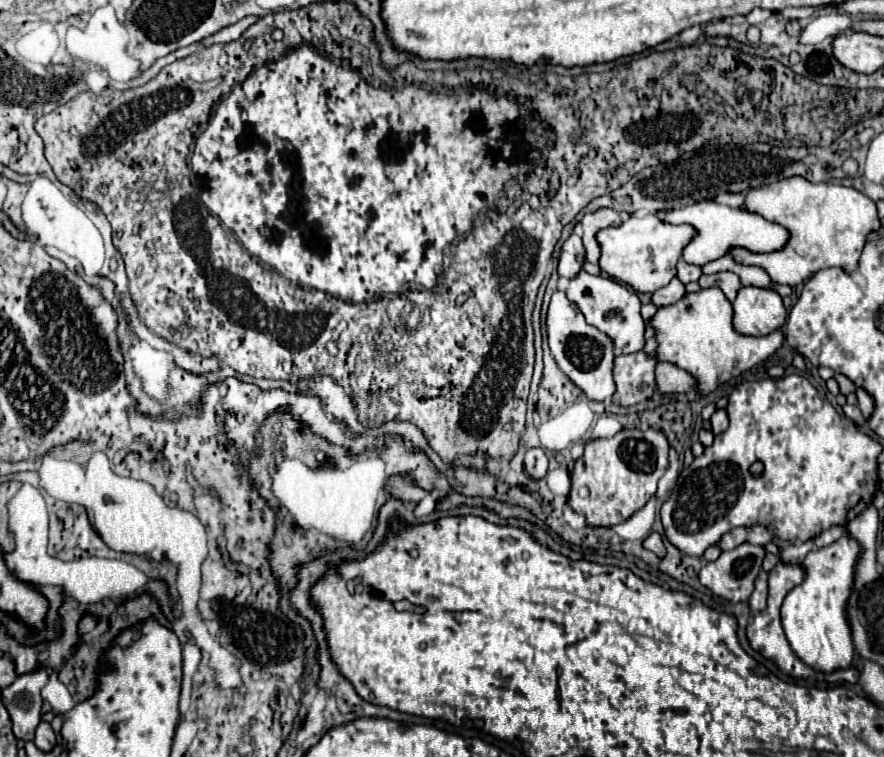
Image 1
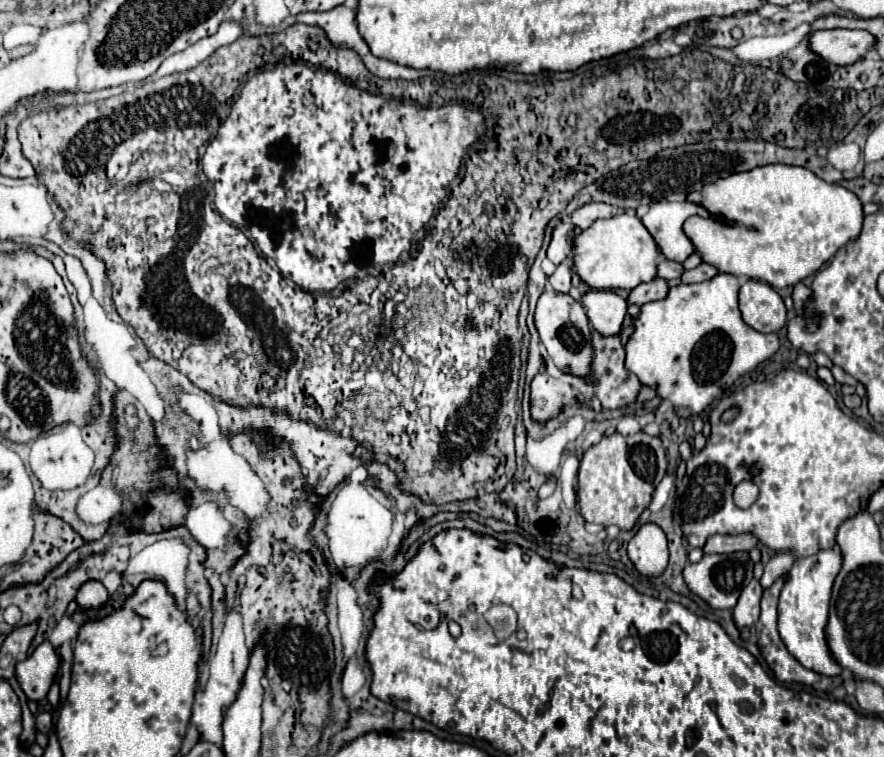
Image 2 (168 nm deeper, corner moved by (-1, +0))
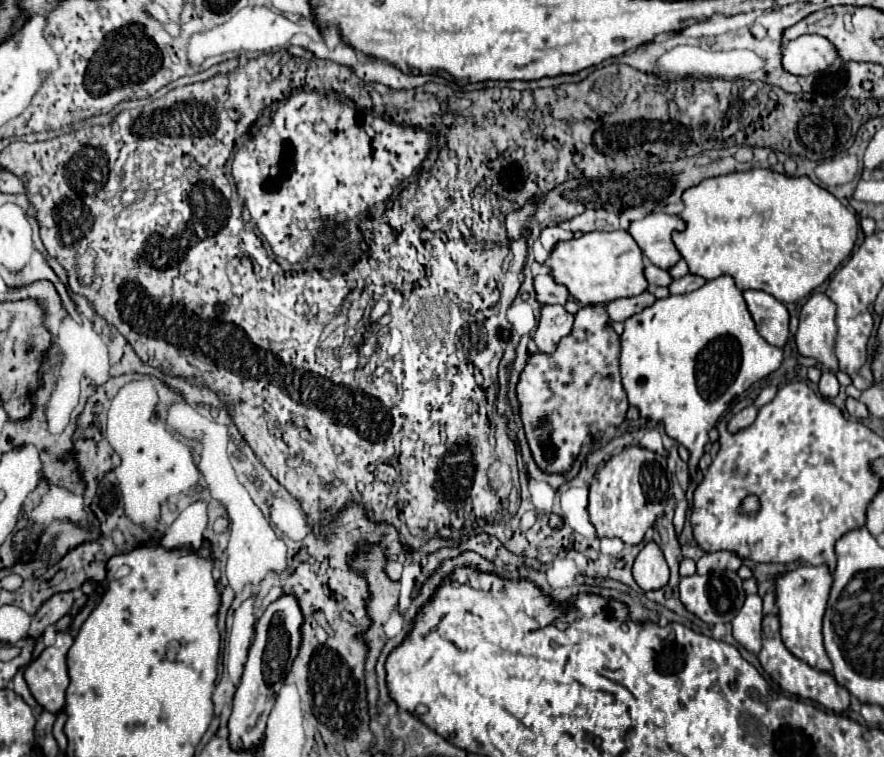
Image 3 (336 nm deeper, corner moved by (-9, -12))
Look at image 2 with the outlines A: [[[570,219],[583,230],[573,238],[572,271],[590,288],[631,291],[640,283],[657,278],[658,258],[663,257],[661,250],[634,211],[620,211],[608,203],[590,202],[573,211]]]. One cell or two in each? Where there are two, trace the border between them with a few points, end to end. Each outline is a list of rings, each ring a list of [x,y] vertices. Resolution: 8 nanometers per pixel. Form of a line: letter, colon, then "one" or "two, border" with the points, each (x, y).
A: two, border (621, 211), (608, 218), (599, 218), (583, 230)

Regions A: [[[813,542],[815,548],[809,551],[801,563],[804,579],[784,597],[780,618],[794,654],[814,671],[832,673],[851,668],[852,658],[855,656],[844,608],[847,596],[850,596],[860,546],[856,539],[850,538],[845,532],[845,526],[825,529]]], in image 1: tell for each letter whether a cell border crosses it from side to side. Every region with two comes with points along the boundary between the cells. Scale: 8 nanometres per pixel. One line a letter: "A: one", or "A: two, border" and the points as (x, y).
A: two, border (846, 533), (830, 544), (815, 548)

